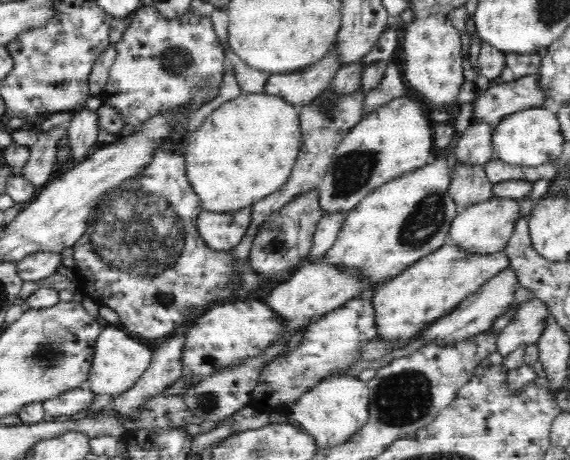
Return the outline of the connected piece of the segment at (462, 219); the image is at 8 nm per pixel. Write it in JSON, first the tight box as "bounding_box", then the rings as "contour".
{"bounding_box":[449,197,520,254],"contour":[[[497,197],[484,200],[465,208],[457,214],[449,230],[449,237],[463,252],[470,254],[494,254],[505,250],[512,233],[515,231],[516,219],[520,216],[519,200],[515,198]]]}

